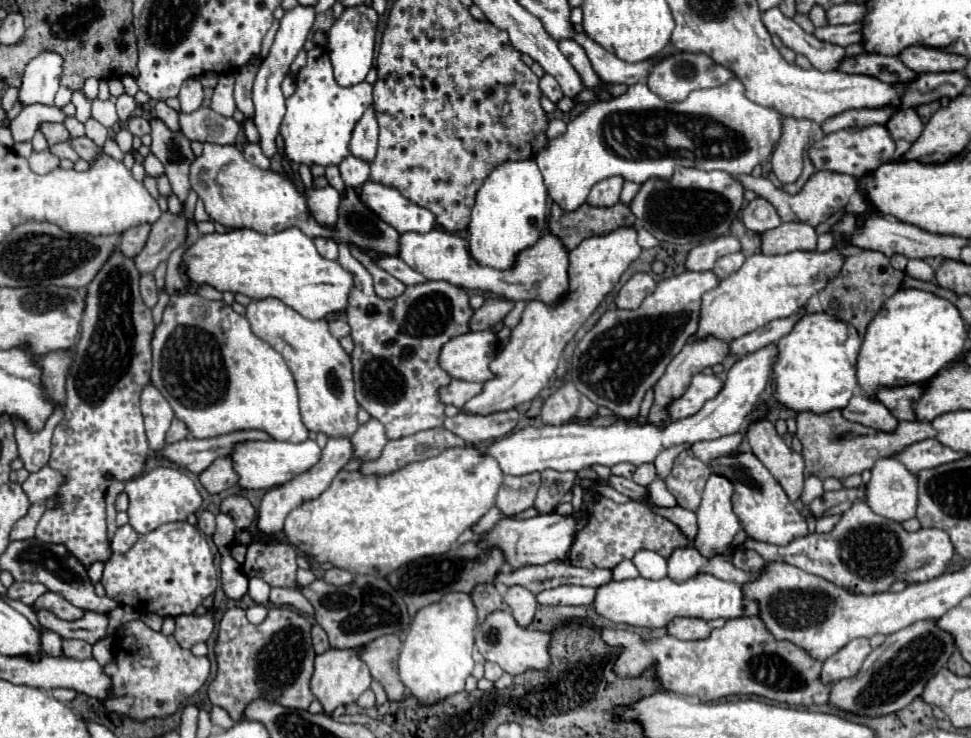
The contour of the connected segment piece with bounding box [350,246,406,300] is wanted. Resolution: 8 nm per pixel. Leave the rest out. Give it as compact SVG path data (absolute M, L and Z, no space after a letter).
M352 246L350 248L352 250L352 256L354 258L358 258L366 268L368 268L368 272L372 274L372 278L374 278L374 290L376 290L376 294L380 296L380 298L396 298L396 296L400 296L402 292L404 292L404 284L400 282L400 280L396 280L394 276L390 276L388 272L384 272L380 266L376 266L364 252L360 252L356 246Z

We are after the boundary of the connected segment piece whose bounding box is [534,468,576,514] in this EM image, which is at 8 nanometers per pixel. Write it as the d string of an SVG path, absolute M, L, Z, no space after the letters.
M544 470L542 472L542 484L536 498L536 510L540 514L554 512L560 504L562 496L572 488L576 478L576 472L556 472L556 470Z

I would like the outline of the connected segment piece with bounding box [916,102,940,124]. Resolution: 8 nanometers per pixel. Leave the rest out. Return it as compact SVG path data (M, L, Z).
M930 102L930 104L920 104L916 106L916 112L920 116L920 120L926 124L930 120L930 116L940 108L940 102Z

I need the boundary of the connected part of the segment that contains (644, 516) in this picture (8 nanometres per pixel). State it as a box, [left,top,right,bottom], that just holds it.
[570,492,688,570]

